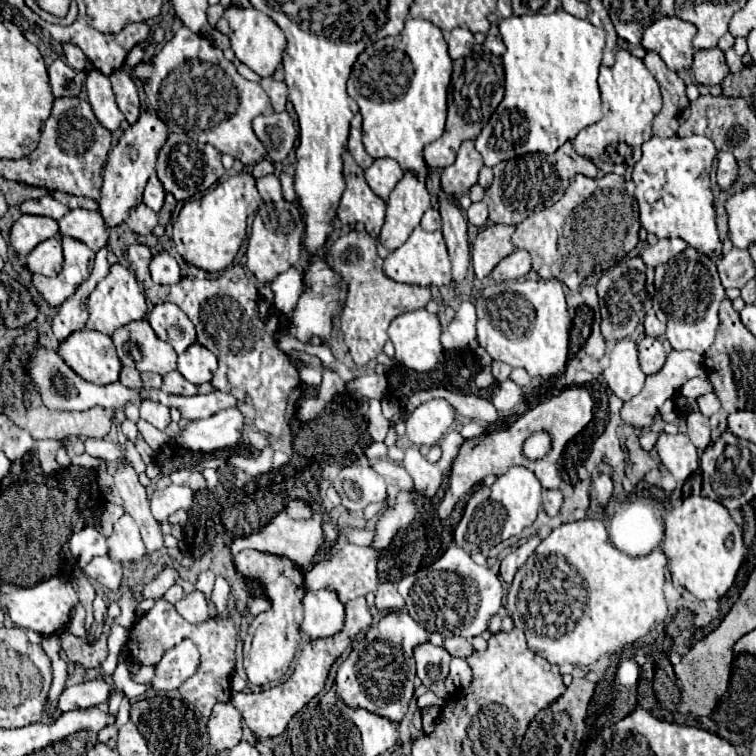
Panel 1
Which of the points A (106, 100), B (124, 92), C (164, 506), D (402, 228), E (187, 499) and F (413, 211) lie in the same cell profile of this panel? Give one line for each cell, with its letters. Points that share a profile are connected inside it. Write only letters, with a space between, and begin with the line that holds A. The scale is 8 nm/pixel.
A
B
C E
D F

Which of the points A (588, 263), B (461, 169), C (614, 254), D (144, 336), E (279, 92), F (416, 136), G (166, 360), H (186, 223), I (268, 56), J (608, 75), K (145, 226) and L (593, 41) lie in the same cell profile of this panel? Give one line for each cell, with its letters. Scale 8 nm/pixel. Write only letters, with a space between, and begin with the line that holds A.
A C
B
D G
E
F
H
I
J
K
L

